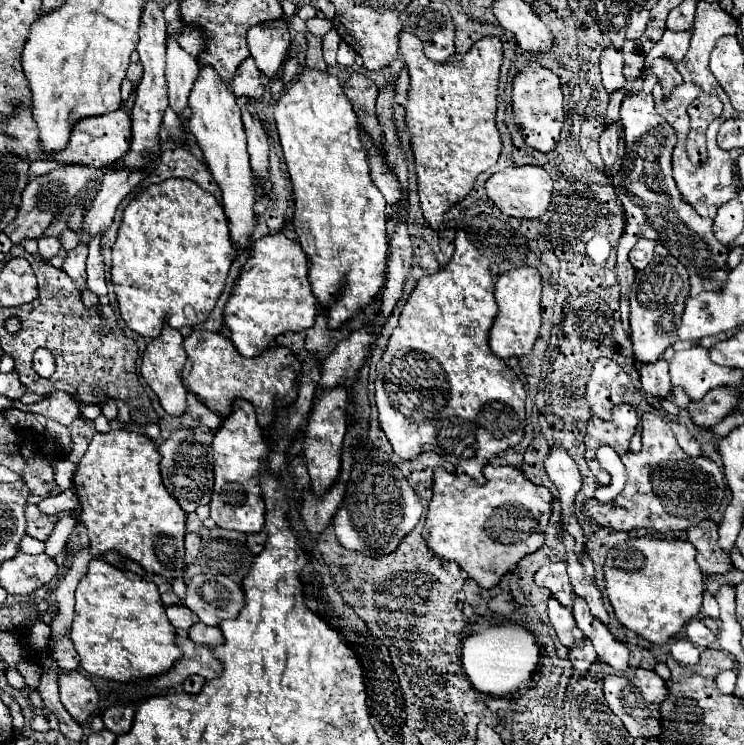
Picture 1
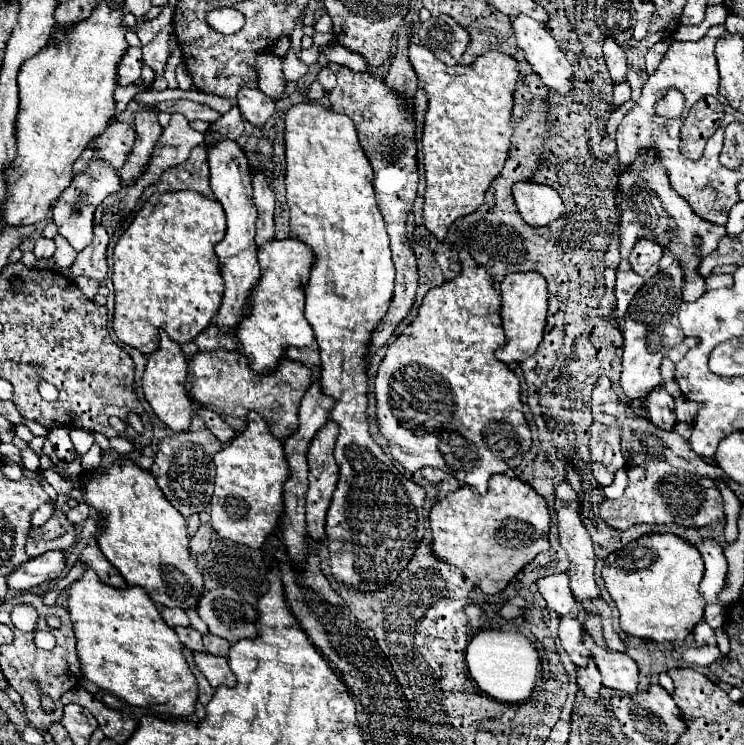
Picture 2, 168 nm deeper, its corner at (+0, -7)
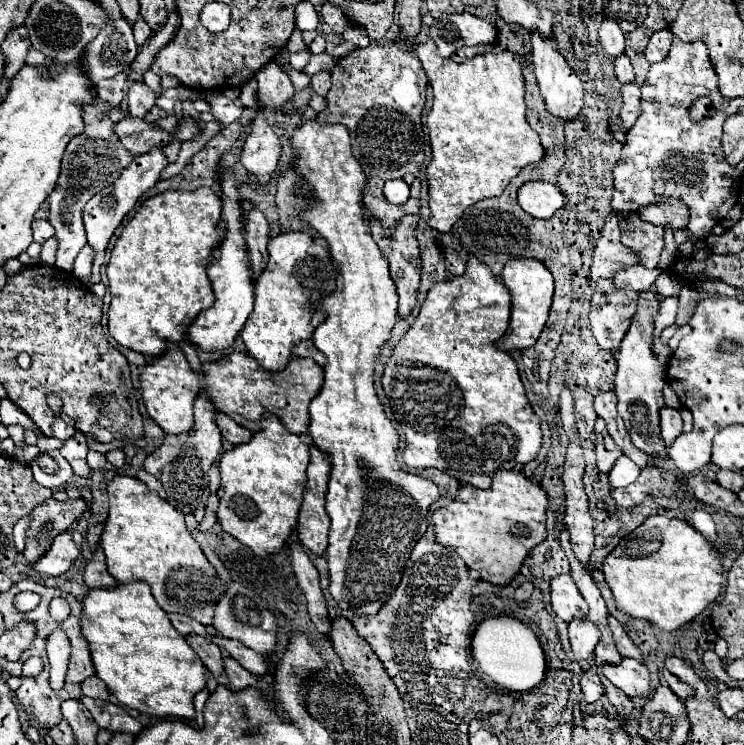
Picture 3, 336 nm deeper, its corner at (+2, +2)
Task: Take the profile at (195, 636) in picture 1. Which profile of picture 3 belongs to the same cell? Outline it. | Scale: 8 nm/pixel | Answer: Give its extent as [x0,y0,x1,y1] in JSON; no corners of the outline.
[212,635,268,675]

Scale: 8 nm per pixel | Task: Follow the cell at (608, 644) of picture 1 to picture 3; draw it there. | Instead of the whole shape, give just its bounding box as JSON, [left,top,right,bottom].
[600,657,650,697]

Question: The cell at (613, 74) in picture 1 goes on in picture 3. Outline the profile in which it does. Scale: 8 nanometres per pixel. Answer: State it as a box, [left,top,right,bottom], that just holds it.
[600,19,624,57]

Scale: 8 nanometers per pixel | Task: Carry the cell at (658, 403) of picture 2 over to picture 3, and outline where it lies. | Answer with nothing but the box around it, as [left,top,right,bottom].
[660,405,682,445]

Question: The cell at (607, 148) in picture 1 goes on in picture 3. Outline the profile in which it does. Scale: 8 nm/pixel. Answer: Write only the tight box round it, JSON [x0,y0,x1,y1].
[620,83,640,129]

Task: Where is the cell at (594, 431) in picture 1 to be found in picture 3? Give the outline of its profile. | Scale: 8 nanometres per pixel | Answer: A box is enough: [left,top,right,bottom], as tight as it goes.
[594,417,622,473]

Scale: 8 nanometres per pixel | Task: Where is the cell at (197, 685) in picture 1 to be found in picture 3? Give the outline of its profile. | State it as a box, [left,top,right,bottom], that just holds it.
[194,689,209,729]

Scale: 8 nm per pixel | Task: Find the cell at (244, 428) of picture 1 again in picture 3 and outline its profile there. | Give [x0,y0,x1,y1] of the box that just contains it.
[218,415,310,555]

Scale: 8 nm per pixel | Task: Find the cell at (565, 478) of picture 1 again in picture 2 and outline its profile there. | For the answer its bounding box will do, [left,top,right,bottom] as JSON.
[556,482,606,646]

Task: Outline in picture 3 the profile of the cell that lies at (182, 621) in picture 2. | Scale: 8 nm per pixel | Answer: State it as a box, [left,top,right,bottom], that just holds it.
[168,613,210,639]

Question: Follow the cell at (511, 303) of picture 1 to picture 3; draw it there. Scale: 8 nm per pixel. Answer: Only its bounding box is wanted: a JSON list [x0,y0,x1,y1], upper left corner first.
[494,259,554,351]

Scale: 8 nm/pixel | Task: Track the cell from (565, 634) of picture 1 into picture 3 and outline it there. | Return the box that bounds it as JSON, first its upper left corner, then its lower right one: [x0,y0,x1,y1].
[568,619,600,669]

